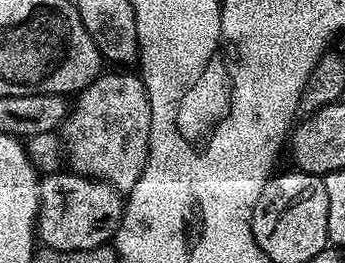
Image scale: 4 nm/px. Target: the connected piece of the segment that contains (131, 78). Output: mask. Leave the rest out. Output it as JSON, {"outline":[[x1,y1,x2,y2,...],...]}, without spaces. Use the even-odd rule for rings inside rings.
{"outline":[[103,73,88,89,81,91,73,99,70,113,60,127,60,137,68,155,69,169,75,174,84,174,87,178,106,182,123,192,134,190,136,180,140,180,144,172,144,164,148,160,151,124,152,112,141,77,137,73]]}

